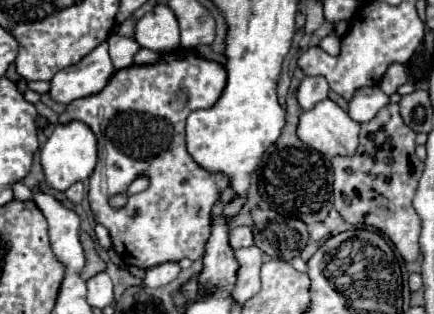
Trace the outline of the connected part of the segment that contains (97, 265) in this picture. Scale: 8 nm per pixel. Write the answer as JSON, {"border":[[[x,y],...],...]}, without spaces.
{"border":[[[81,234],[81,244],[83,244],[83,248],[85,248],[85,256],[87,256],[87,264],[85,264],[85,268],[81,270],[81,278],[83,280],[89,280],[91,276],[95,276],[95,274],[99,274],[99,272],[103,272],[105,270],[105,262],[101,260],[101,256],[97,254],[97,250],[95,250],[95,242],[93,242],[93,238],[89,236],[89,234]]]}

